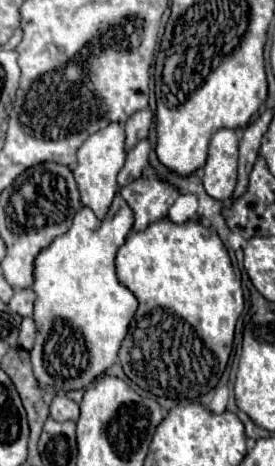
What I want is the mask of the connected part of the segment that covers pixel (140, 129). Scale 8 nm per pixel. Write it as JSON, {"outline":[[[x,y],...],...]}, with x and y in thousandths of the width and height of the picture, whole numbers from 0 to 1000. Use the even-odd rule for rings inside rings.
{"outline":[[[513,236],[513,240],[484,245],[484,253],[469,253],[469,262],[455,262],[455,326],[484,322],[484,313],[498,305],[535,296],[549,258],[556,258],[556,245],[542,236]]]}

